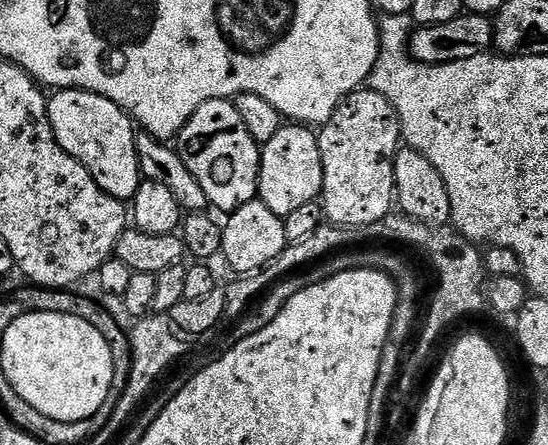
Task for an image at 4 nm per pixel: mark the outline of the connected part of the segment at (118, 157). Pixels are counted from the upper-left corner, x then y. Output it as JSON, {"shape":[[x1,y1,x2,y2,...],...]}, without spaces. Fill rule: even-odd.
{"shape":[[59,89,47,100,47,116,61,149,85,165,102,191,124,201,134,199,141,182,135,148,137,127,126,111,92,91]]}

